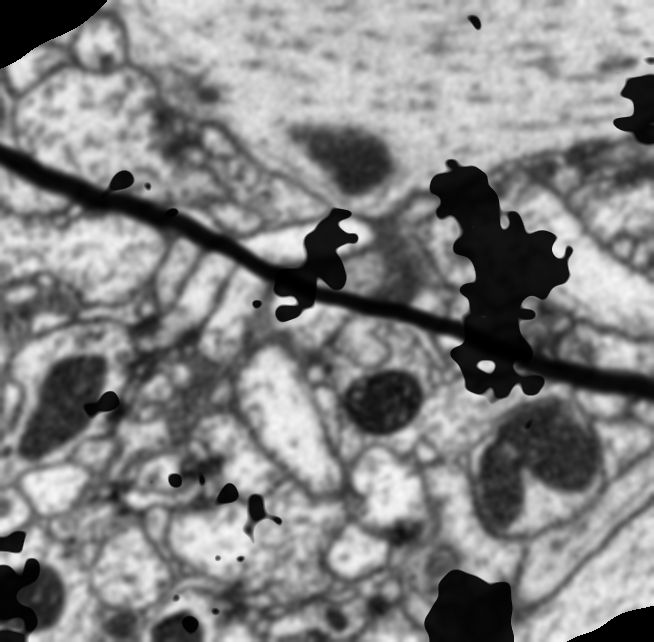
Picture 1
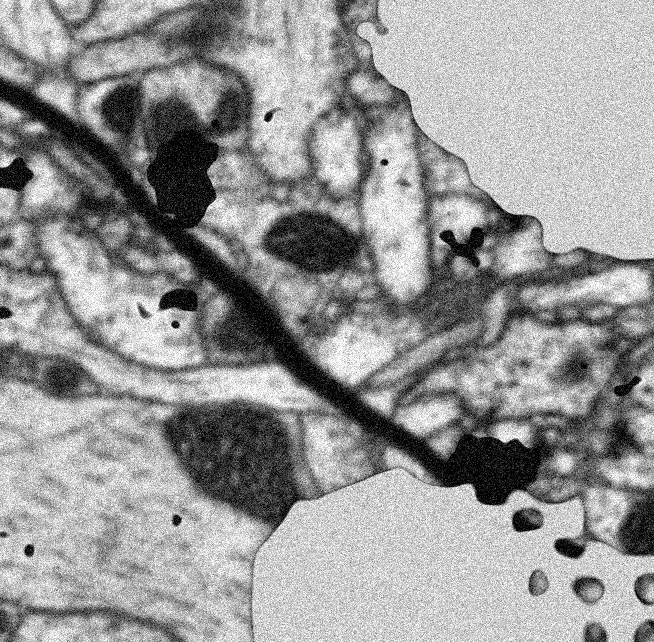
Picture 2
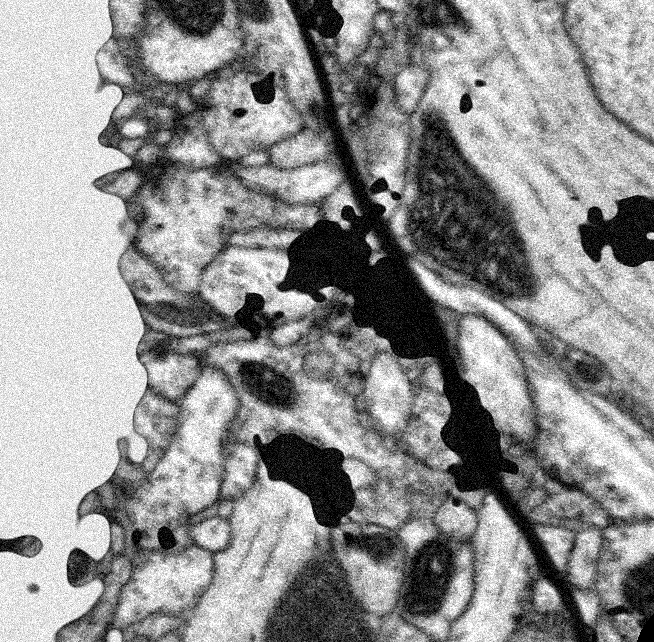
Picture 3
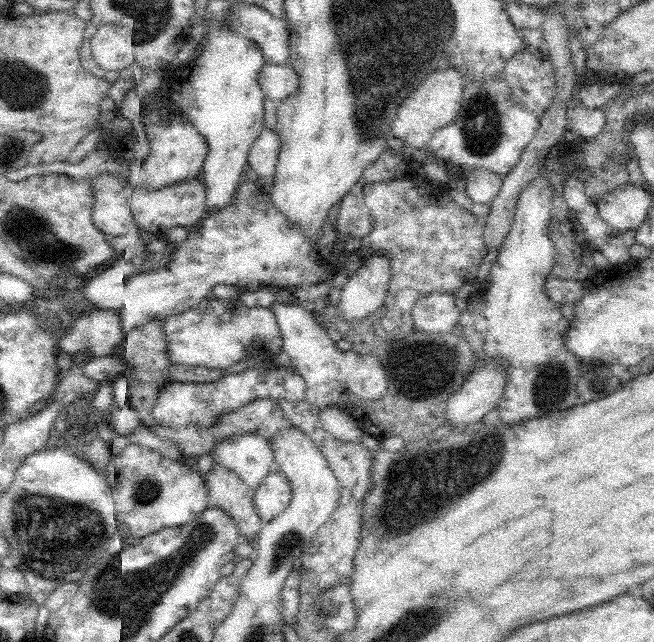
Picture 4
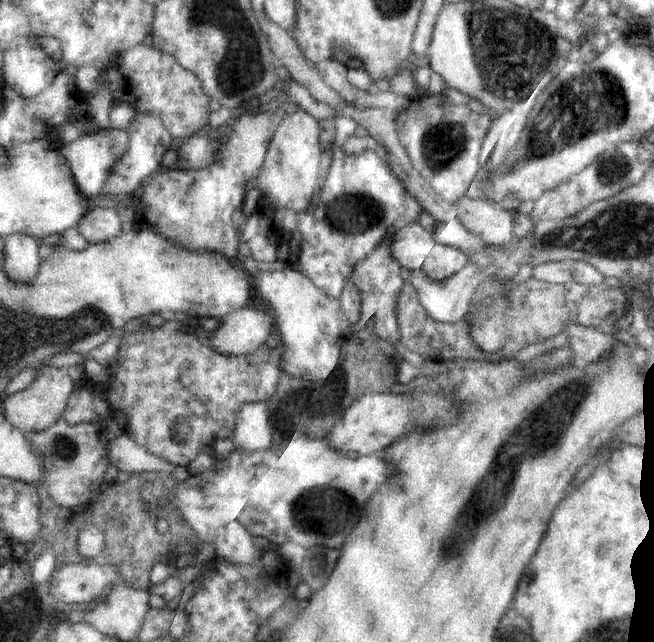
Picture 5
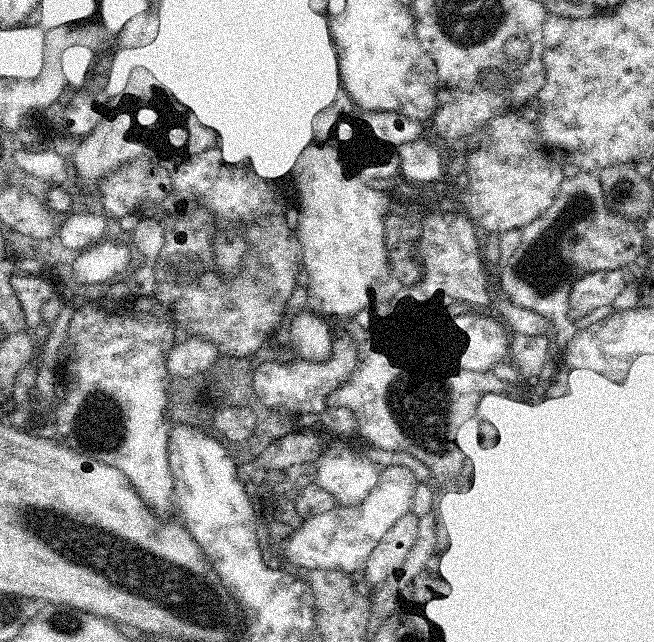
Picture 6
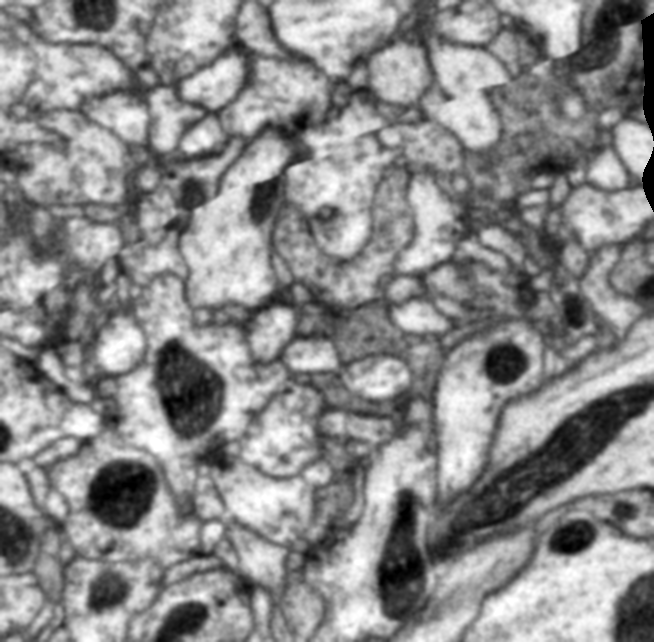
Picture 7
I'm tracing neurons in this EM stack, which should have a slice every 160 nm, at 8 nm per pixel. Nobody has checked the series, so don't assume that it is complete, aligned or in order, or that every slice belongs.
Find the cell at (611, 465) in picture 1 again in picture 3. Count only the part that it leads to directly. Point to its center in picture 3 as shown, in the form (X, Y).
(435, 592)

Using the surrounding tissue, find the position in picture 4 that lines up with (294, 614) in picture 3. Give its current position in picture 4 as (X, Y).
(371, 31)

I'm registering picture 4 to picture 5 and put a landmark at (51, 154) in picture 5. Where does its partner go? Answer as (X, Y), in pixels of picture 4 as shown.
(190, 105)

